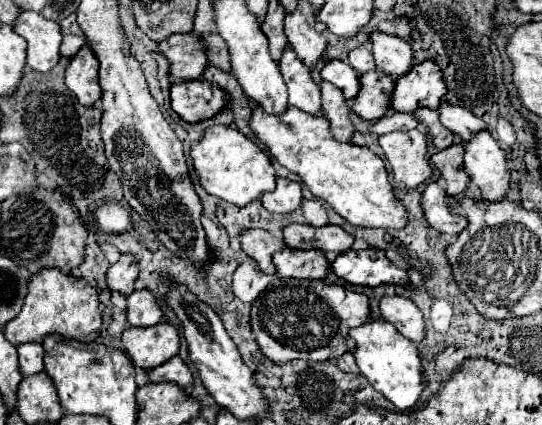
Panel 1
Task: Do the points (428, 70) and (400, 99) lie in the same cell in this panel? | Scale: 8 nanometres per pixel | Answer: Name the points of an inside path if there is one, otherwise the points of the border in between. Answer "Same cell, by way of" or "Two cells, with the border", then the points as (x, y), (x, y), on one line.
Same cell, by way of (405, 102)

